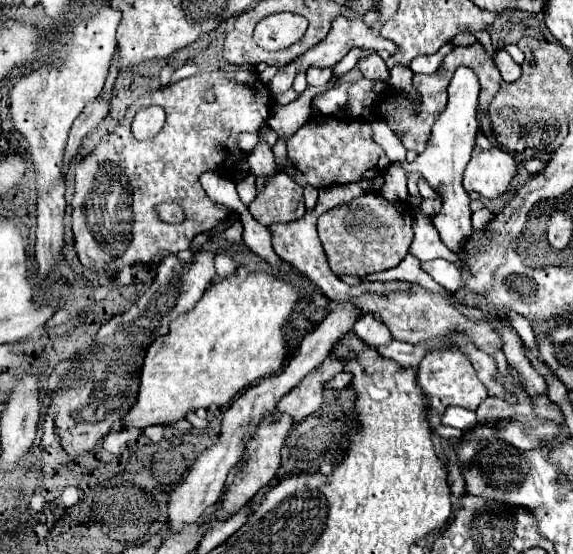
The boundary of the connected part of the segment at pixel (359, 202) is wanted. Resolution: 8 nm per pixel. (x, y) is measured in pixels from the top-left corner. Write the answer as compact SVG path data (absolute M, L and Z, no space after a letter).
M367 193L343 207L323 213L317 221L319 239L323 243L329 267L335 275L365 277L367 273L397 267L413 241L413 209L405 201L387 201L381 193Z

